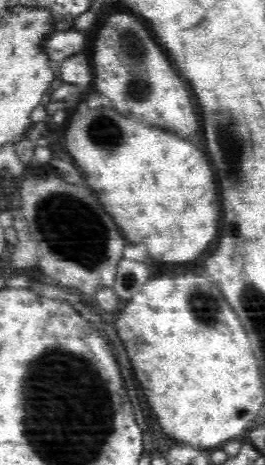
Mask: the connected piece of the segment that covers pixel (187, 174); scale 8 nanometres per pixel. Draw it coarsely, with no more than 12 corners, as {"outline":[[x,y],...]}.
{"outline":[[85,101],[63,155],[135,245],[197,263],[219,239],[209,161]]}

